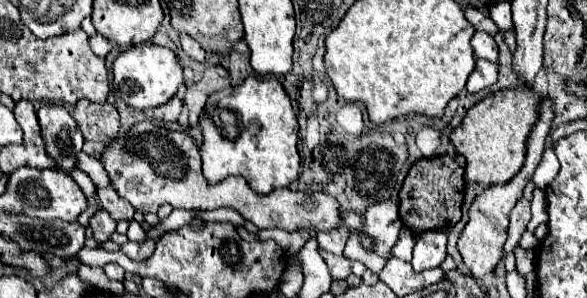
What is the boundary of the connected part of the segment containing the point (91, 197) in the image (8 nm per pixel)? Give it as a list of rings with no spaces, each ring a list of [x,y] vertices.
[[[72,169],[70,171],[70,177],[74,177],[74,181],[80,185],[80,189],[84,191],[86,199],[88,201],[86,210],[79,216],[78,223],[83,227],[88,226],[89,219],[96,211],[96,205],[98,205],[98,199],[96,199],[96,185],[92,183],[92,179],[82,173],[80,169]]]

